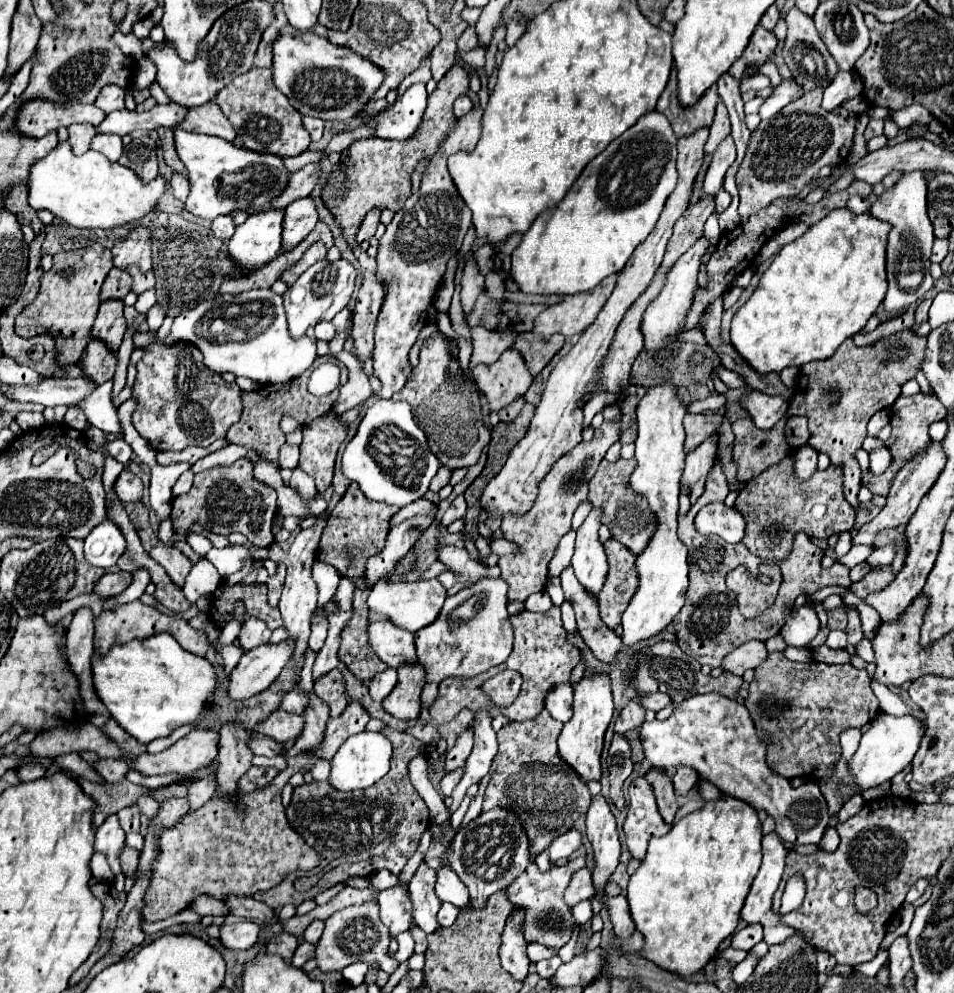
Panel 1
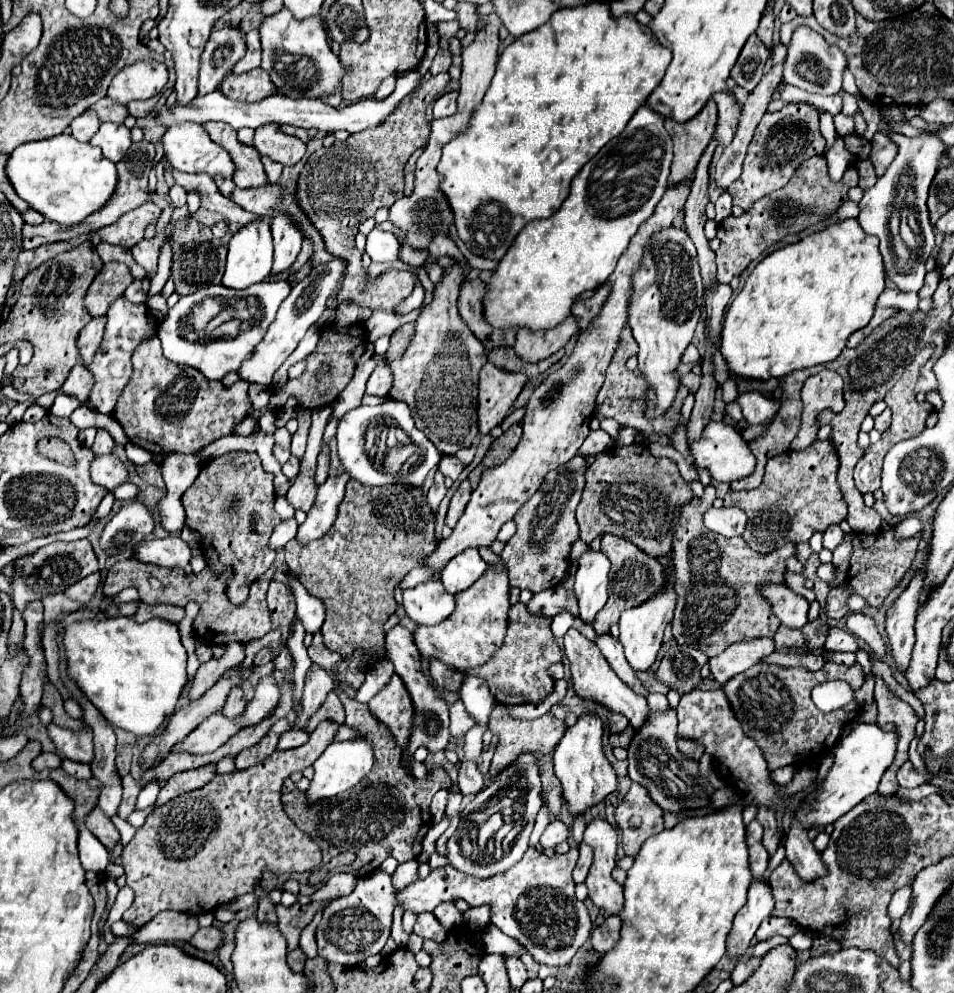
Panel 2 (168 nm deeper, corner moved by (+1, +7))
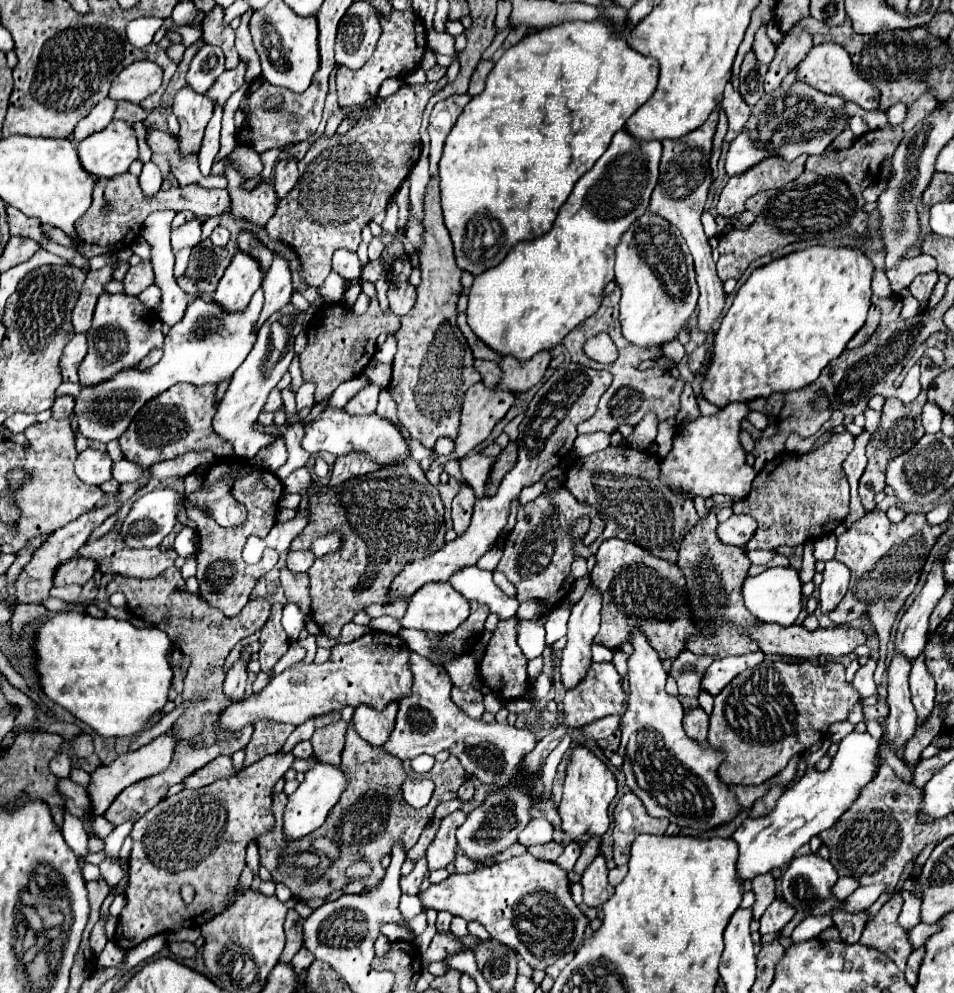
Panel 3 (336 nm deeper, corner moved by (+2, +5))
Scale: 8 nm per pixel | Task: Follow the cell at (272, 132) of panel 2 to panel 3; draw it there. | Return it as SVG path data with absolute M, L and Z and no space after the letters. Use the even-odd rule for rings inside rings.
M284 158L276 164L274 172L276 172L274 188L276 188L278 198L282 198L294 188L294 184L298 180L298 160L296 158Z

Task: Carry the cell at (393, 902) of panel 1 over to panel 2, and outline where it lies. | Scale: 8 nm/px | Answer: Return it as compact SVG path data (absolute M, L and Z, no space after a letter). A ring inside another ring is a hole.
M573 846L567 854L545 856L535 848L529 848L521 862L497 874L493 878L473 878L461 874L453 866L431 870L425 880L417 880L403 892L397 892L397 902L405 910L413 912L433 912L441 902L465 900L469 906L491 906L491 924L495 924L503 934L515 938L535 962L547 966L565 966L573 960L577 950L591 936L591 918L581 900L575 898L575 882L571 872L579 858L579 850ZM521 900L521 910L517 904Z

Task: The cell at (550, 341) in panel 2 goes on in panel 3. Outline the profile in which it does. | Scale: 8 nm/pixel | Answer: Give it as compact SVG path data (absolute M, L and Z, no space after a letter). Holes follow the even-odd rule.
M542 350L526 362L516 360L514 356L504 356L500 360L500 368L504 370L504 376L498 388L512 392L526 392L528 388L532 388L542 380L550 360L552 360L552 350Z

